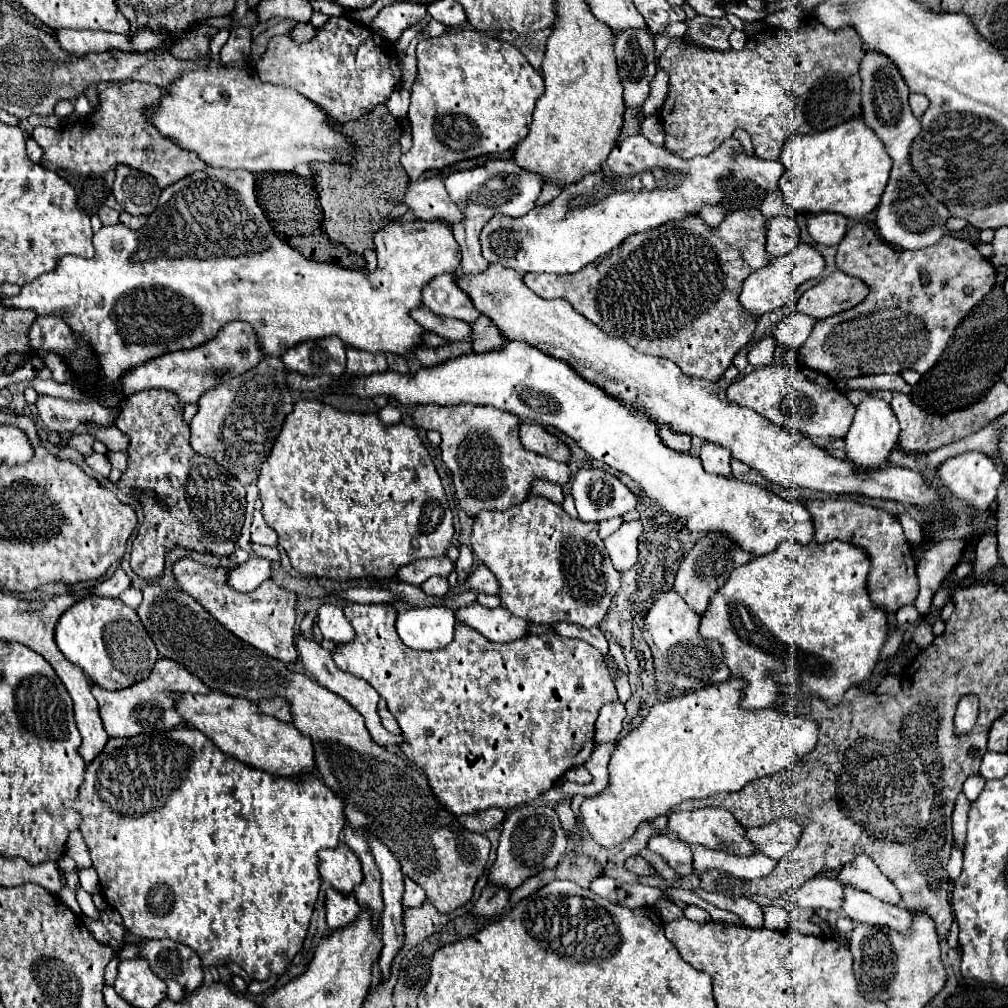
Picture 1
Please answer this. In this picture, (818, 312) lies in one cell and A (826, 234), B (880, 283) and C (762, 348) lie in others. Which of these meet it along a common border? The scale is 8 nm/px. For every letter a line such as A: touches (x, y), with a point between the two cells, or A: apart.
A: apart
B: touches (856, 303)
C: apart

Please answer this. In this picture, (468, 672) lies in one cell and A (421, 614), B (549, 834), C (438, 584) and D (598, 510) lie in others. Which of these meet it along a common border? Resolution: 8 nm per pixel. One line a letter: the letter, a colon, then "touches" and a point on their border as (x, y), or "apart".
A: touches (421, 649)
B: touches (520, 805)
C: apart
D: apart

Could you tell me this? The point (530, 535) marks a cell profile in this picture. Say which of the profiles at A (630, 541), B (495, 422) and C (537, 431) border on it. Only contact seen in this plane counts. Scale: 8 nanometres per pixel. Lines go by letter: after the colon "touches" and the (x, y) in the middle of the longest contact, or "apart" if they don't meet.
A: touches (610, 557)
B: touches (503, 508)
C: apart

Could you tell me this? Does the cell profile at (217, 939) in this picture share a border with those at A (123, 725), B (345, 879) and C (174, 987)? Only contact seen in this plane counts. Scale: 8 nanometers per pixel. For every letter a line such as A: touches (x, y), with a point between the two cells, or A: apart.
A: touches (146, 732)
B: touches (317, 862)
C: touches (180, 942)

